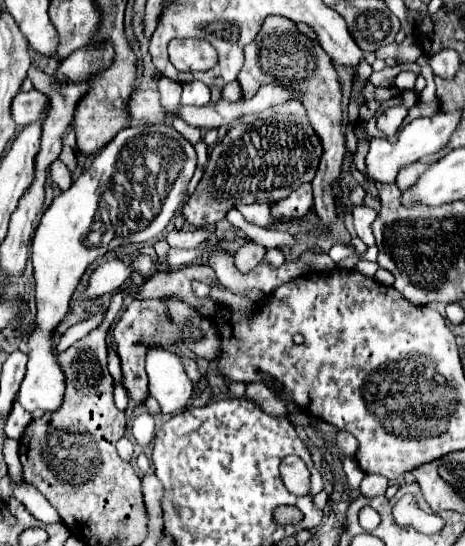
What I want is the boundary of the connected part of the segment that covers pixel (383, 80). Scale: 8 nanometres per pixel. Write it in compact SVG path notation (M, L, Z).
M414 62L387 66L381 71L372 72L369 81L375 86L389 88L393 85L394 79L397 74L404 70L411 70L411 72L417 72L417 70L419 70L419 64L417 64L417 62Z

